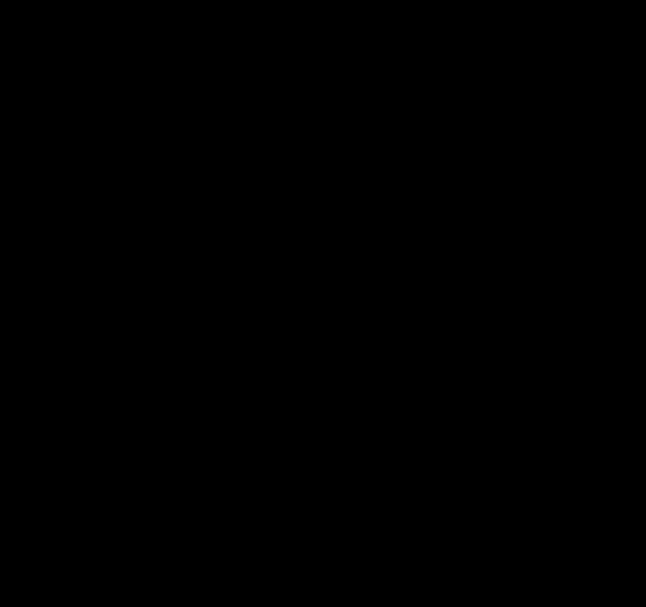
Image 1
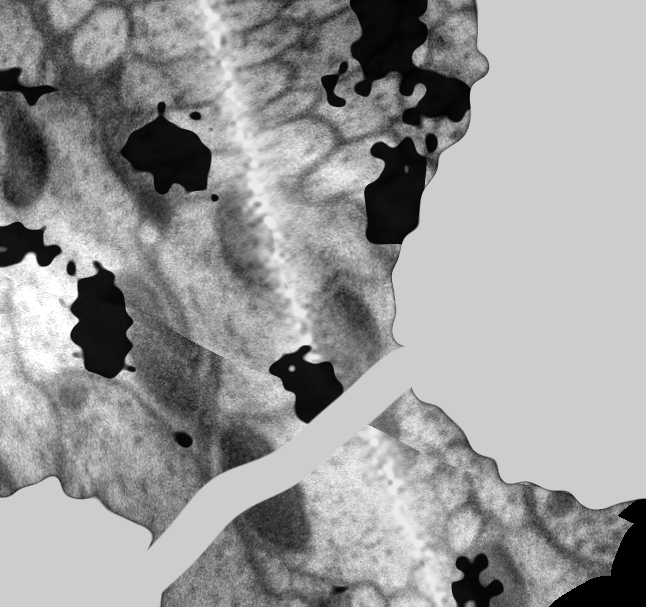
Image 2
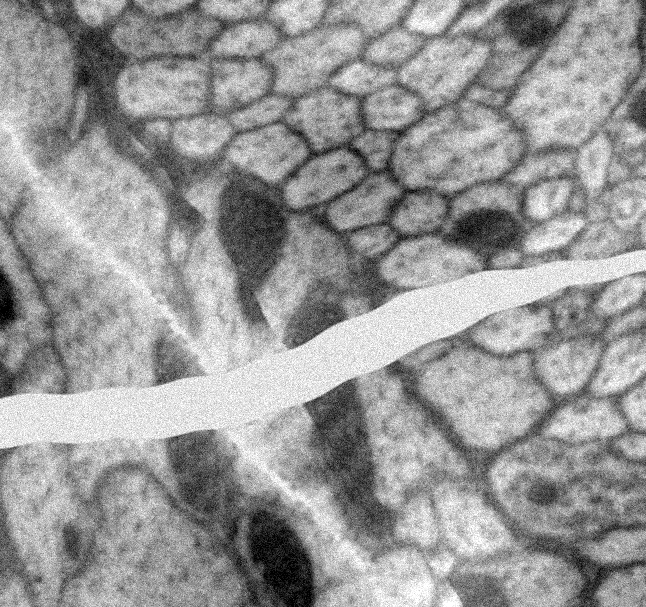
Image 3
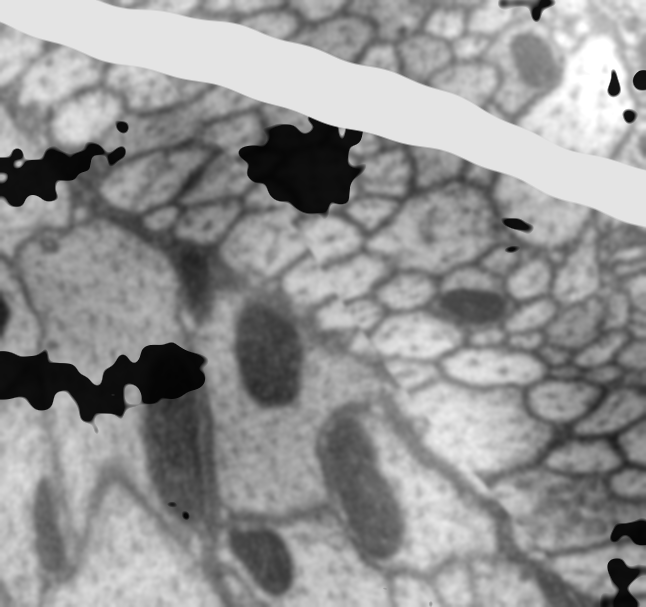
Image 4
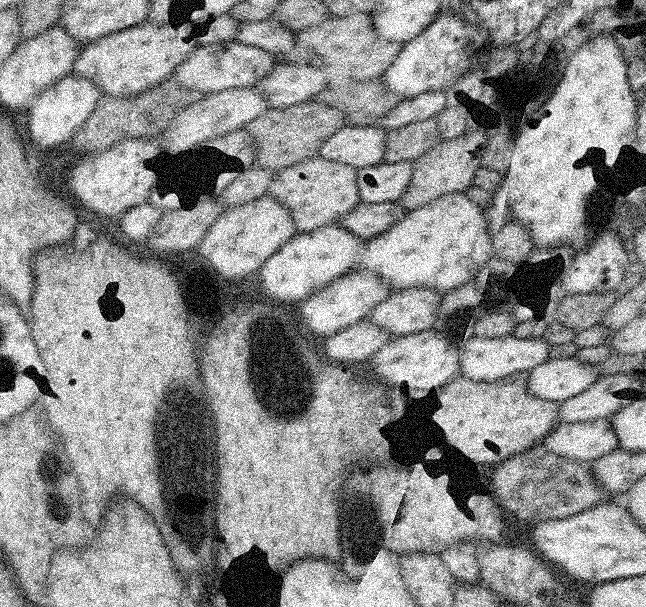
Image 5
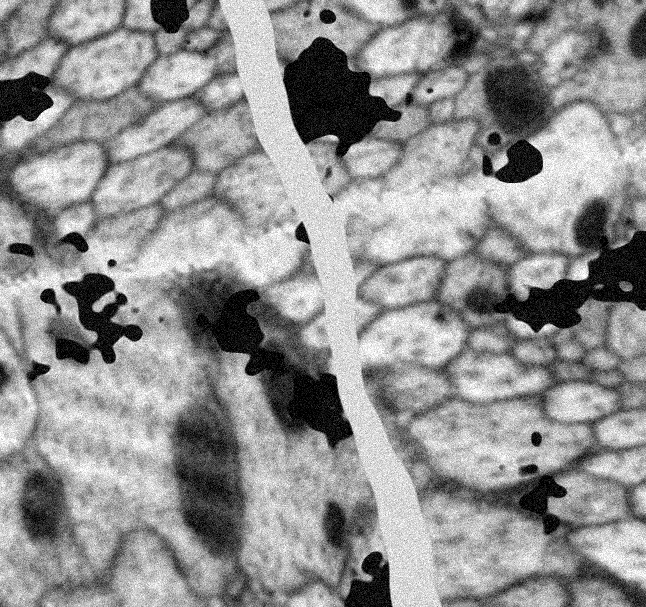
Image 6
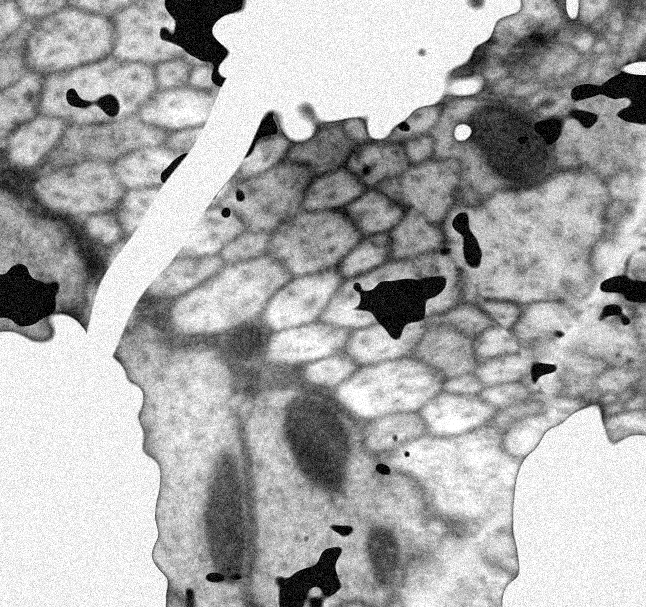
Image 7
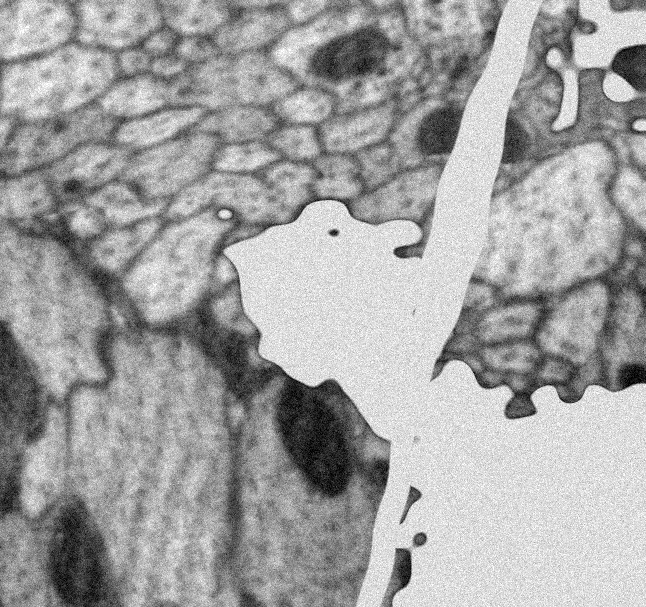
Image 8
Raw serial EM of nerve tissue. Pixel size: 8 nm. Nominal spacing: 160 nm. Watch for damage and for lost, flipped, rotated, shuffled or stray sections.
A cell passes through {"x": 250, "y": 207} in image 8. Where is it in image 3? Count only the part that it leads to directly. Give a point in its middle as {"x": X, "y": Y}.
{"x": 328, "y": 120}

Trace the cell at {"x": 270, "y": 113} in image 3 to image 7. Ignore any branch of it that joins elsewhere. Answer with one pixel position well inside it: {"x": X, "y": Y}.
{"x": 250, "y": 246}

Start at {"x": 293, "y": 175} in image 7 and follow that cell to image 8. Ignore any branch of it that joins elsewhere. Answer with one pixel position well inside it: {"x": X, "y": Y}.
{"x": 168, "y": 168}

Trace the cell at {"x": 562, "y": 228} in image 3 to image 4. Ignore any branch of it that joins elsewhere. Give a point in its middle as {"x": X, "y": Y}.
{"x": 532, "y": 315}

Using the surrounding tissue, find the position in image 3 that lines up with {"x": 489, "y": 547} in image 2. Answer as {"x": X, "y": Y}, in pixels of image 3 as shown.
{"x": 465, "y": 551}

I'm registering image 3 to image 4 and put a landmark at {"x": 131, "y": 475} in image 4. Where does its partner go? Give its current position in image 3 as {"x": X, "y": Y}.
{"x": 160, "y": 501}

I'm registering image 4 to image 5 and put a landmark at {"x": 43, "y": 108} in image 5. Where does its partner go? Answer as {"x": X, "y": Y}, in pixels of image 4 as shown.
{"x": 53, "y": 134}

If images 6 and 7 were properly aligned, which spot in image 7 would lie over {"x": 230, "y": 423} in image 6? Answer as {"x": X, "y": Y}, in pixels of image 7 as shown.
{"x": 249, "y": 433}

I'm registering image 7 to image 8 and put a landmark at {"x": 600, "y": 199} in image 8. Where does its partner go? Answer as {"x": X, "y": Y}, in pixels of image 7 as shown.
{"x": 559, "y": 251}

